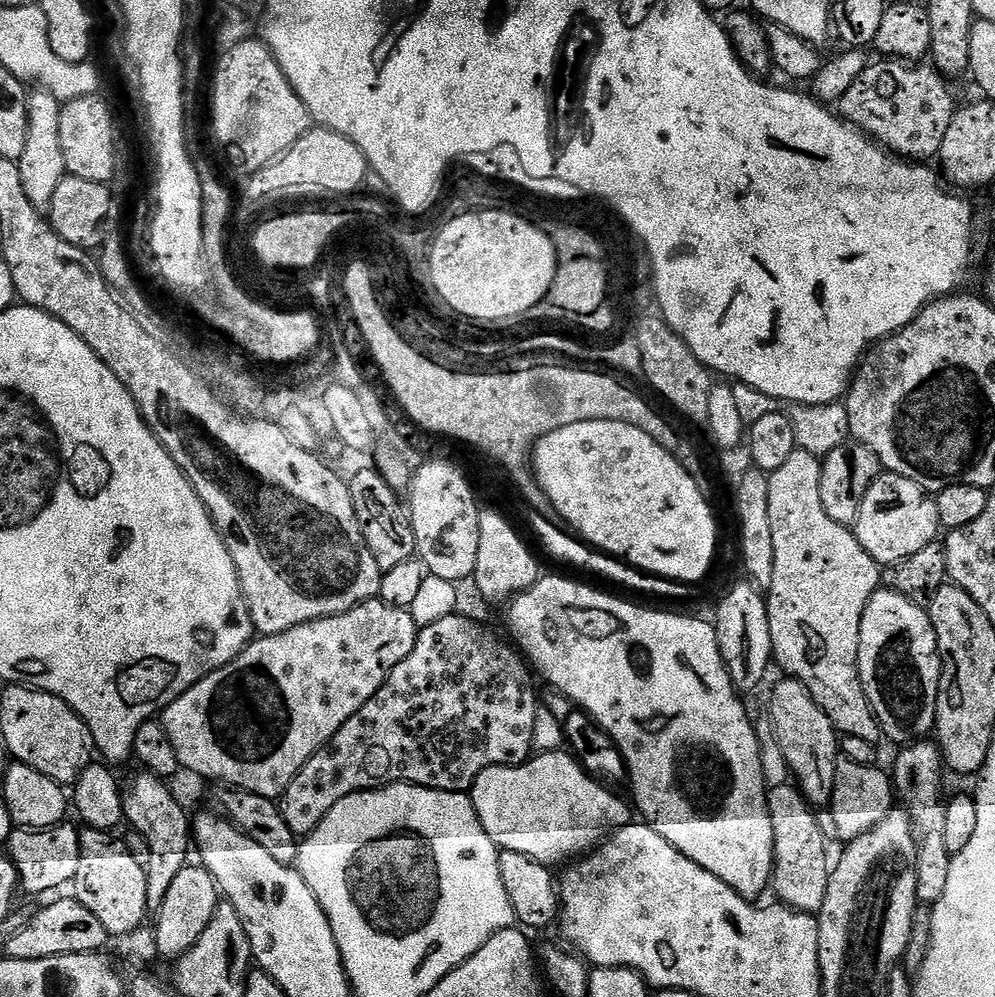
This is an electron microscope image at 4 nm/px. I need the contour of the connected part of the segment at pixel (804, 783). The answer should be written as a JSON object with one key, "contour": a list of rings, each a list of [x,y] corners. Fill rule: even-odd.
{"contour":[[[781,679],[781,684],[772,692],[772,701],[766,709],[771,717],[774,734],[788,763],[788,771],[794,777],[808,804],[831,805],[834,794],[834,774],[838,759],[838,733],[836,727],[826,718],[824,711],[799,680]]]}

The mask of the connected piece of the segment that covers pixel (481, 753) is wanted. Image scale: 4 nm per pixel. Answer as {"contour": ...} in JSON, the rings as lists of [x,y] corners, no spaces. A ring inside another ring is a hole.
{"contour":[[[453,614],[432,625],[421,627],[416,637],[414,650],[410,650],[410,654],[406,654],[406,658],[402,658],[402,662],[398,662],[398,666],[394,666],[394,670],[388,675],[386,682],[378,690],[378,694],[374,694],[374,698],[370,698],[370,702],[366,702],[366,706],[362,706],[362,710],[358,710],[358,714],[351,716],[342,725],[338,734],[334,734],[331,742],[316,751],[308,759],[306,766],[302,766],[302,770],[298,770],[298,774],[278,800],[282,818],[286,818],[286,826],[290,826],[290,830],[298,838],[310,835],[324,821],[326,814],[334,805],[355,792],[379,788],[386,784],[417,784],[439,792],[468,792],[478,778],[478,774],[482,774],[482,770],[525,764],[533,755],[534,718],[538,711],[538,703],[536,704],[536,692],[532,689],[533,673],[530,671],[525,657],[511,643],[503,644],[486,625],[479,624],[478,621],[471,620],[468,616],[460,615]]]}

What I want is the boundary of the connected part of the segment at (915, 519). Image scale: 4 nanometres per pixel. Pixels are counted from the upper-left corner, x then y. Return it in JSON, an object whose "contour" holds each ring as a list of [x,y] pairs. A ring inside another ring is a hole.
{"contour":[[[884,470],[862,498],[854,531],[866,554],[870,554],[877,564],[887,566],[930,546],[941,535],[942,529],[935,499],[918,486],[918,482],[910,482],[910,478]]]}

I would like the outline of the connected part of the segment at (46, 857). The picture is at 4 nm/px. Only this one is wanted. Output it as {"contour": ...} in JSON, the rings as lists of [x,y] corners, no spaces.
{"contour":[[[65,822],[39,830],[16,828],[9,836],[6,848],[16,867],[23,891],[52,892],[63,884],[71,885],[75,881],[80,857],[80,832],[72,829],[70,824]]]}

